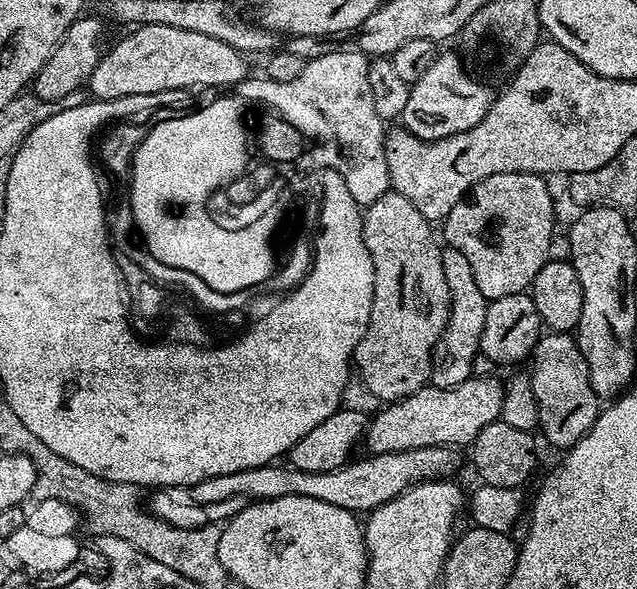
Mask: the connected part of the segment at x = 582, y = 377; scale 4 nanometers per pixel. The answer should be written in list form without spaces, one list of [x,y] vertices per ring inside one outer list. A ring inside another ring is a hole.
[[[544,332],[529,358],[533,395],[537,395],[538,432],[551,445],[566,451],[576,445],[593,427],[601,412],[601,398],[593,391],[585,355],[571,333]]]

